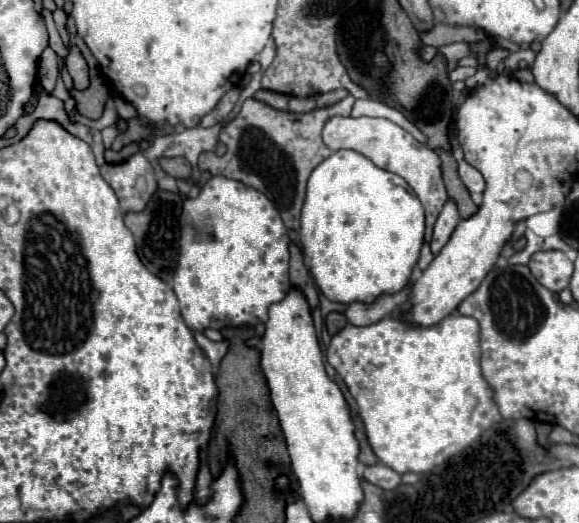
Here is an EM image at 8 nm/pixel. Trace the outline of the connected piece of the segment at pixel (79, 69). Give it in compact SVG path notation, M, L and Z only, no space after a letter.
M71 47L67 59L65 59L65 67L69 71L69 75L75 81L75 89L87 89L89 85L89 75L87 75L87 63L83 59L83 55L79 53L77 47Z

